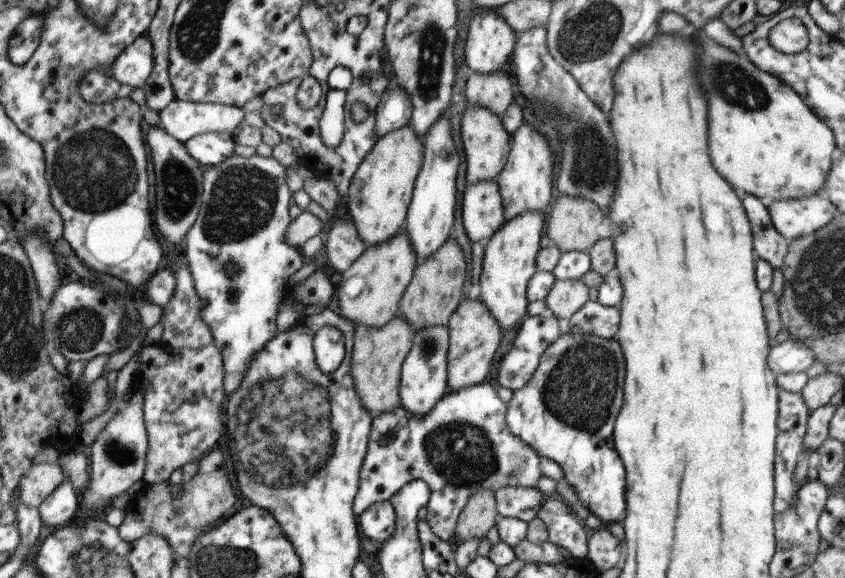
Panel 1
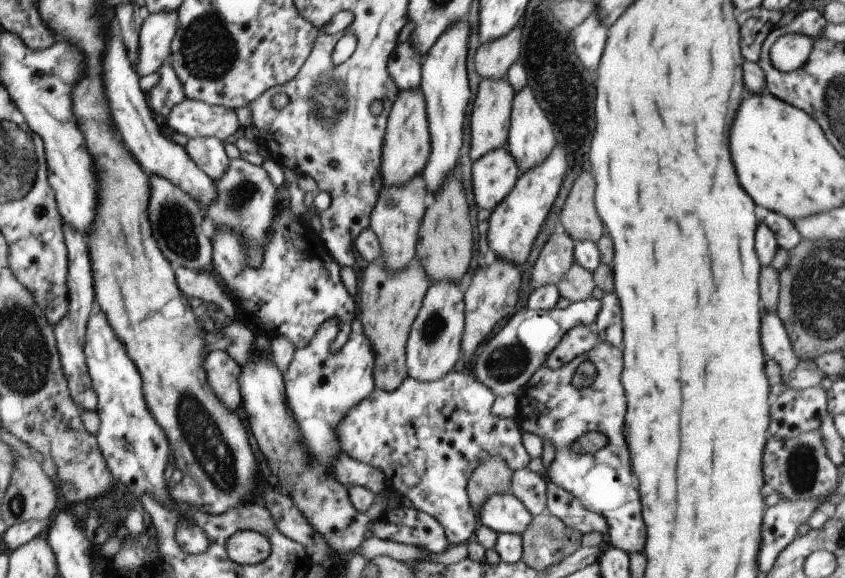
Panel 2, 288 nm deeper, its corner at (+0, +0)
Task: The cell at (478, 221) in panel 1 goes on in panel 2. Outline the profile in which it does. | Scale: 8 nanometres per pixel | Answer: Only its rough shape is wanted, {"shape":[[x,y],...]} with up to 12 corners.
{"shape":[[507,148],[473,162],[477,210],[491,212],[515,186]]}

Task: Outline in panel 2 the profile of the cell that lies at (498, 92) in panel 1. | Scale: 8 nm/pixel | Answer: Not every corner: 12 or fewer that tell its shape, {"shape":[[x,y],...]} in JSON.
{"shape":[[521,32],[483,44],[475,52],[481,80],[505,80],[517,62]]}

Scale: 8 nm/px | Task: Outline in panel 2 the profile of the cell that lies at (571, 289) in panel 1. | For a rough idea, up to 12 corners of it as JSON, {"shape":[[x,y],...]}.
{"shape":[[573,264],[557,282],[559,296],[573,302],[591,298],[593,274]]}

